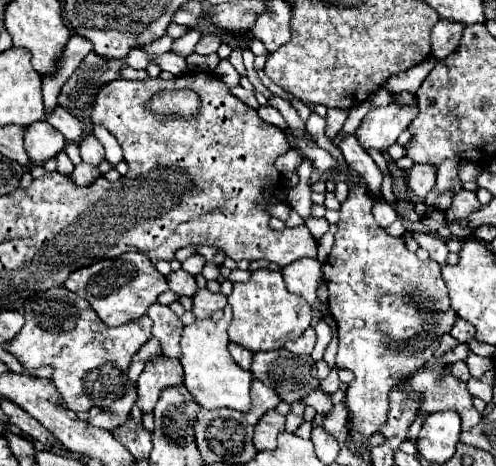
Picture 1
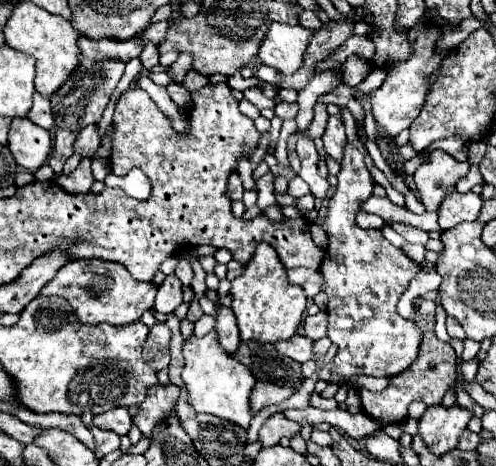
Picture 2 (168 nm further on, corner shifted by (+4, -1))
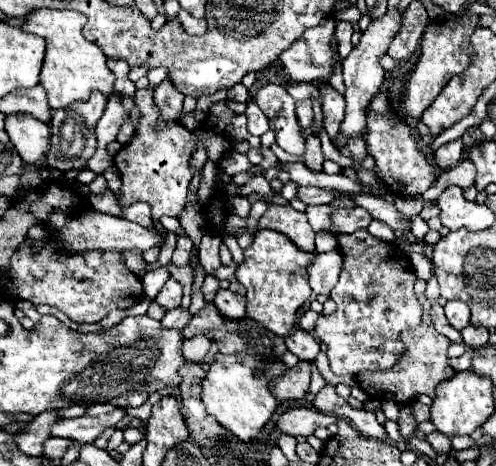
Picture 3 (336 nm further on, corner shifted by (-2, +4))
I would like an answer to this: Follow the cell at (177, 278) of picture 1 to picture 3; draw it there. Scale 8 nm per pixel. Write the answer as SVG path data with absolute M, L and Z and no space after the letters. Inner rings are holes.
M168 278L168 282L164 284L164 288L156 294L154 302L160 304L164 310L178 308L180 302L182 302L182 286L174 278Z

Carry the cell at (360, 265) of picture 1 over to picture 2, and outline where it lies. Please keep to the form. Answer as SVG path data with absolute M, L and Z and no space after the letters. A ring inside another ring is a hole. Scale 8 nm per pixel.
M346 145L338 187L328 203L324 229L330 235L320 273L328 295L328 337L338 345L332 371L354 371L372 377L398 375L414 363L422 343L422 329L396 313L396 303L408 283L420 273L420 265L402 249L384 239L378 229L360 229L354 217L372 195L374 183L364 163L364 155Z

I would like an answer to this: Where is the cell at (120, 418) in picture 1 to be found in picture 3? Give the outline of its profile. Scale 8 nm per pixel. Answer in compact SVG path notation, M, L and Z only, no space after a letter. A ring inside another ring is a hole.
M116 408L106 416L89 416L87 414L70 419L61 419L52 426L52 436L70 438L80 443L93 443L106 428L114 427L124 418L124 412Z

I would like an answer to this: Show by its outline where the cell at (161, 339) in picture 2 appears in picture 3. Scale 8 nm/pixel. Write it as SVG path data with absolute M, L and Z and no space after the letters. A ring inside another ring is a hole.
M174 308L174 310L166 312L166 316L162 318L162 326L164 328L178 328L178 330L182 330L190 322L190 318L192 318L192 314L188 310Z

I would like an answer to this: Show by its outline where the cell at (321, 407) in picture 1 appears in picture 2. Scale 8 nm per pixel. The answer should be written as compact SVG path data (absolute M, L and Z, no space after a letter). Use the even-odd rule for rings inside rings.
M306 379L300 385L300 389L296 389L288 401L284 401L284 403L288 403L288 407L284 407L284 409L306 409L306 407L310 407L312 393L314 393L314 385L312 385L312 381Z

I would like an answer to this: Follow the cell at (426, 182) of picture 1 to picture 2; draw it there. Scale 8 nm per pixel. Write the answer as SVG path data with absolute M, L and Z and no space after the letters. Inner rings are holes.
M440 149L432 151L430 159L424 161L414 173L416 191L426 211L436 211L444 201L448 185L454 185L460 177L468 173L468 169L468 161L456 161L452 155Z

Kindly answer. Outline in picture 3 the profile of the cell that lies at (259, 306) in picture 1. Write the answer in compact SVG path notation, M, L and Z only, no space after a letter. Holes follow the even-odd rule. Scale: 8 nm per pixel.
M258 230L254 234L254 242L244 250L244 262L236 270L238 282L248 290L246 292L248 316L254 318L264 328L272 330L274 334L286 336L296 322L298 308L312 296L312 288L308 286L308 276L302 266L312 262L314 254L298 250L288 236L276 230Z

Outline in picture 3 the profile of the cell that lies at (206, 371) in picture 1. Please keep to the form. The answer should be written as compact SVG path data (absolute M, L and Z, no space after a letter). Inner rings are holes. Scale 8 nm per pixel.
M218 354L216 362L210 366L204 382L202 382L202 400L206 404L208 414L212 414L224 428L228 428L238 440L244 444L256 444L260 430L272 418L278 408L278 400L270 392L270 380L284 374L286 364L276 362L272 368L254 360L248 354L224 356Z

